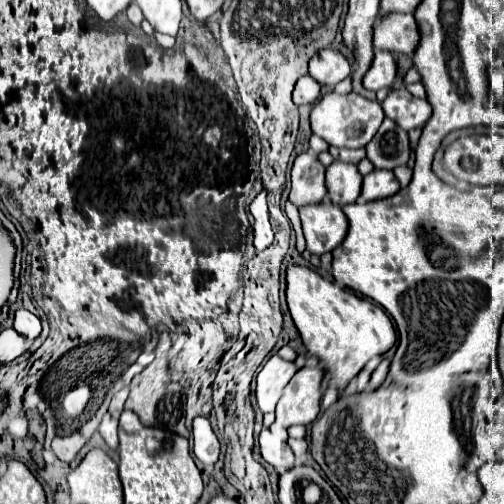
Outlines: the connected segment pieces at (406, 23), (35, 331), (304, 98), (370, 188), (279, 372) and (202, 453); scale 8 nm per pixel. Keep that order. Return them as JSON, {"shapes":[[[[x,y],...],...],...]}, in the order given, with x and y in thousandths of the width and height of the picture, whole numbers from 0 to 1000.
{"shapes":[[[[778,28],[770,44],[746,48],[742,91],[782,107],[821,107],[833,83],[833,63],[821,28]]],[[[40,611],[40,615],[32,615],[28,655],[32,655],[36,663],[44,663],[48,671],[67,675],[67,671],[75,671],[75,667],[79,667],[83,647],[79,647],[79,635],[75,635],[63,619],[56,619],[56,615]]],[[[611,147],[603,155],[591,159],[587,175],[583,175],[583,206],[599,210],[599,206],[623,206],[635,190],[635,167],[615,155]]],[[[738,337],[730,349],[722,349],[718,361],[718,393],[726,401],[774,393],[790,377],[794,377],[794,361],[786,357],[782,341],[770,337]]],[[[552,702],[540,706],[524,730],[512,742],[512,766],[508,766],[508,794],[512,810],[528,821],[544,813],[548,798],[556,794],[556,782],[563,766],[575,758],[575,750],[587,742],[583,718],[560,714]]],[[[405,825],[385,829],[381,869],[385,869],[385,905],[409,925],[429,921],[433,901],[437,901],[437,877],[433,877],[413,829],[405,829]]]]}

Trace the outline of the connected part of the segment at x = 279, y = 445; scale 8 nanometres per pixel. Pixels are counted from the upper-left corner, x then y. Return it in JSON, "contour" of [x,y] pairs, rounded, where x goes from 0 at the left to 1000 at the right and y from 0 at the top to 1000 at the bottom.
{"contour":[[[540,841],[536,849],[524,849],[516,857],[516,901],[520,909],[548,929],[552,940],[563,940],[567,933],[575,933],[583,925],[583,901],[575,893],[575,885],[567,881],[567,853]]]}

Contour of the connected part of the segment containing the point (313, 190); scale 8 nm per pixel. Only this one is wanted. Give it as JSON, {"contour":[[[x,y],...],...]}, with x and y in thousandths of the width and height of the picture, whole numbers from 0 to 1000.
{"contour":[[[619,302],[587,310],[579,329],[579,373],[571,397],[599,413],[611,405],[635,405],[643,397],[643,329]]]}

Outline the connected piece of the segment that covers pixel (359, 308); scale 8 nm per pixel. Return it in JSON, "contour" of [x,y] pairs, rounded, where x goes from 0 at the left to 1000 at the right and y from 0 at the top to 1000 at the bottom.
{"contour":[[[575,528],[567,560],[575,627],[611,702],[631,710],[643,726],[643,770],[667,770],[679,778],[734,710],[766,702],[782,687],[786,659],[778,635],[742,599],[714,591],[698,575],[683,575],[663,560],[651,560],[639,544],[607,528]]]}

